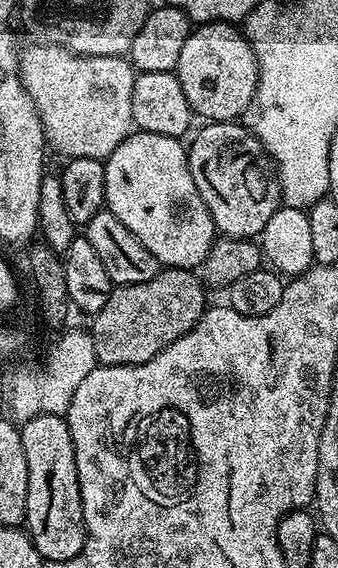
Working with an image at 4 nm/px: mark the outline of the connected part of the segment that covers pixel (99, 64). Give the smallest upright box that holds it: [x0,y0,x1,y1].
[19,42,135,161]

